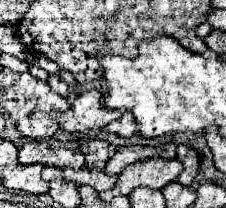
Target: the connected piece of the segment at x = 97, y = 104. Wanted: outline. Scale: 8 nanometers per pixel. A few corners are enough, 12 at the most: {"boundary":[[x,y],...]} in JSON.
{"boundary":[[97,90],[81,92],[59,114],[67,132],[105,128],[123,110],[103,106]]}

